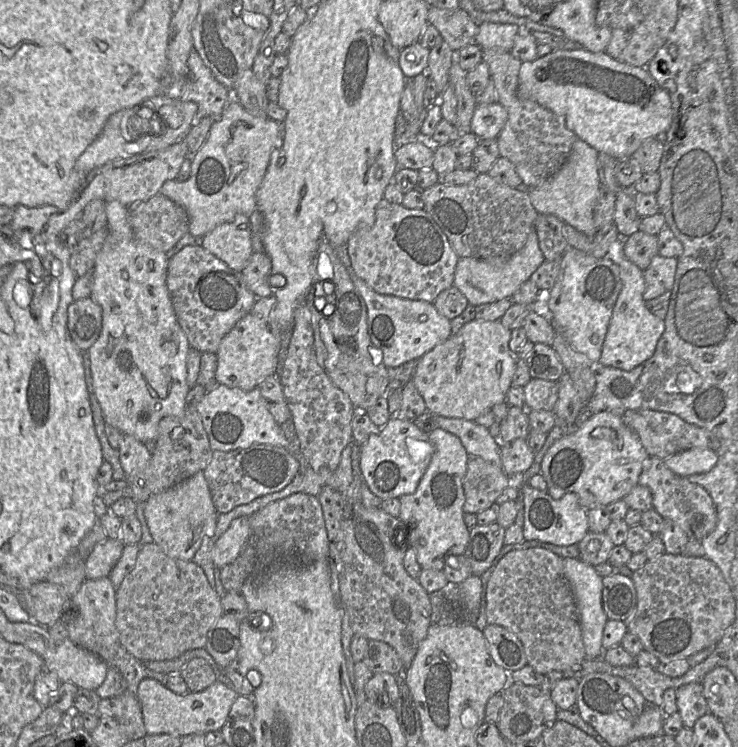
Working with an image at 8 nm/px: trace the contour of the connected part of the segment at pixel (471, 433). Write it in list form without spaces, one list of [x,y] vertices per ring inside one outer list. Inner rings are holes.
[[[435,415],[435,423],[439,428],[457,436],[470,456],[481,457],[502,467],[499,440],[495,440],[487,428],[475,421],[438,415]]]

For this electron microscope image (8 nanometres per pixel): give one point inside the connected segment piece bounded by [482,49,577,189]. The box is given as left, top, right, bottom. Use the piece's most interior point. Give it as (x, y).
(535, 140)

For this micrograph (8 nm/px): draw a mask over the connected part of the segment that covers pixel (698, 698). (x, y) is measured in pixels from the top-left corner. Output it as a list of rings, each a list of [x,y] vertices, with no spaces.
[[[690,683],[677,688],[676,703],[686,728],[692,729],[700,717],[710,713],[701,683]]]

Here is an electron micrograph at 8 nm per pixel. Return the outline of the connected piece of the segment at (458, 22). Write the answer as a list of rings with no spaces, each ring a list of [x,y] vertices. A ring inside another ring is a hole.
[[[431,5],[427,19],[454,52],[473,43],[478,34],[478,25],[464,10],[459,8],[440,9]]]

